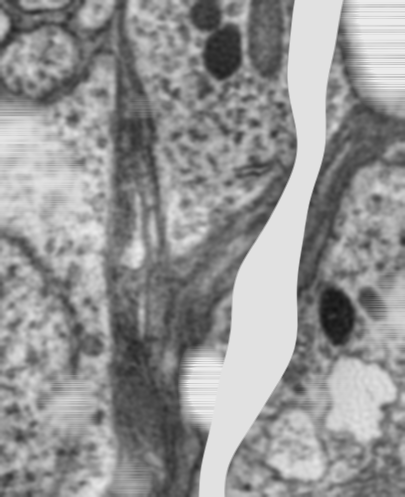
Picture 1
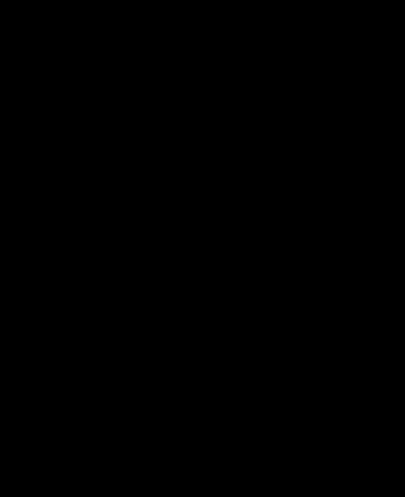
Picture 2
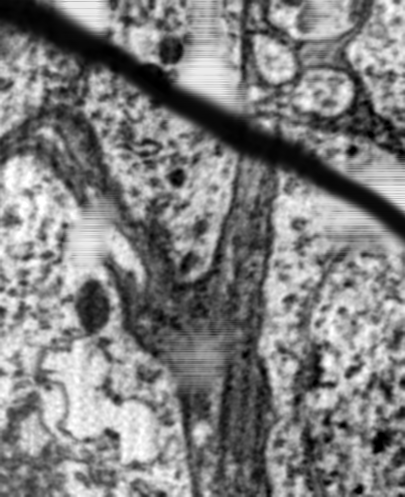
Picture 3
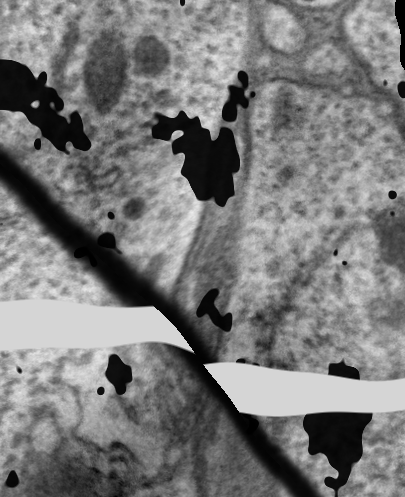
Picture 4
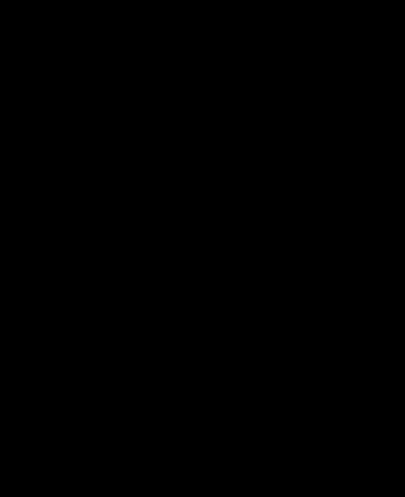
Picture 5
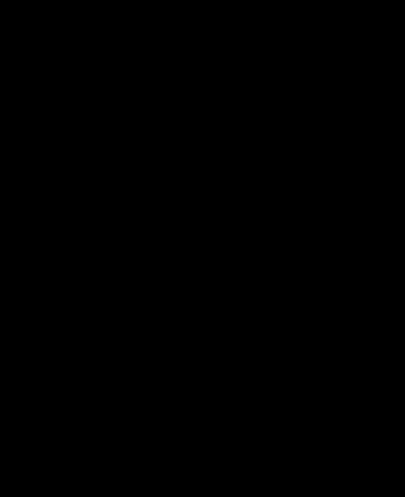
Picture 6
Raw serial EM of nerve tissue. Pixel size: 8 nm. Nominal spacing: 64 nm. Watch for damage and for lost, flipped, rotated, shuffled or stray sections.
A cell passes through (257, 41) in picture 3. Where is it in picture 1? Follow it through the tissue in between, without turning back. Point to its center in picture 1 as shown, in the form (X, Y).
(99, 5)

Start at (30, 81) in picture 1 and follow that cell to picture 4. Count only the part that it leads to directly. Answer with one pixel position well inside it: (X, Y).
(326, 60)

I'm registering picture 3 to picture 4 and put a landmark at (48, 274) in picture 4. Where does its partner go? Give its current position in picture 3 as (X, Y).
(30, 307)

